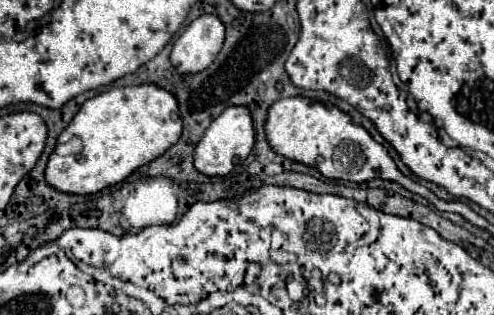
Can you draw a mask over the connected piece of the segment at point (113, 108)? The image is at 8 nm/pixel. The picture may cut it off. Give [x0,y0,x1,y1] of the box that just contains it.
[45,83,183,195]

